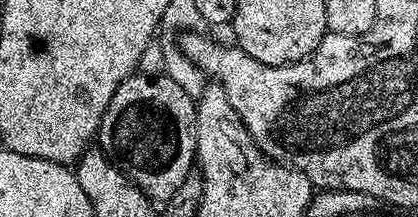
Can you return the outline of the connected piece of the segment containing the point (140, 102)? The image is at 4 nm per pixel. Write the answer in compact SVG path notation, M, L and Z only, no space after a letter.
M133 73L106 105L98 147L134 186L153 201L165 201L181 188L196 163L196 104L168 75Z

